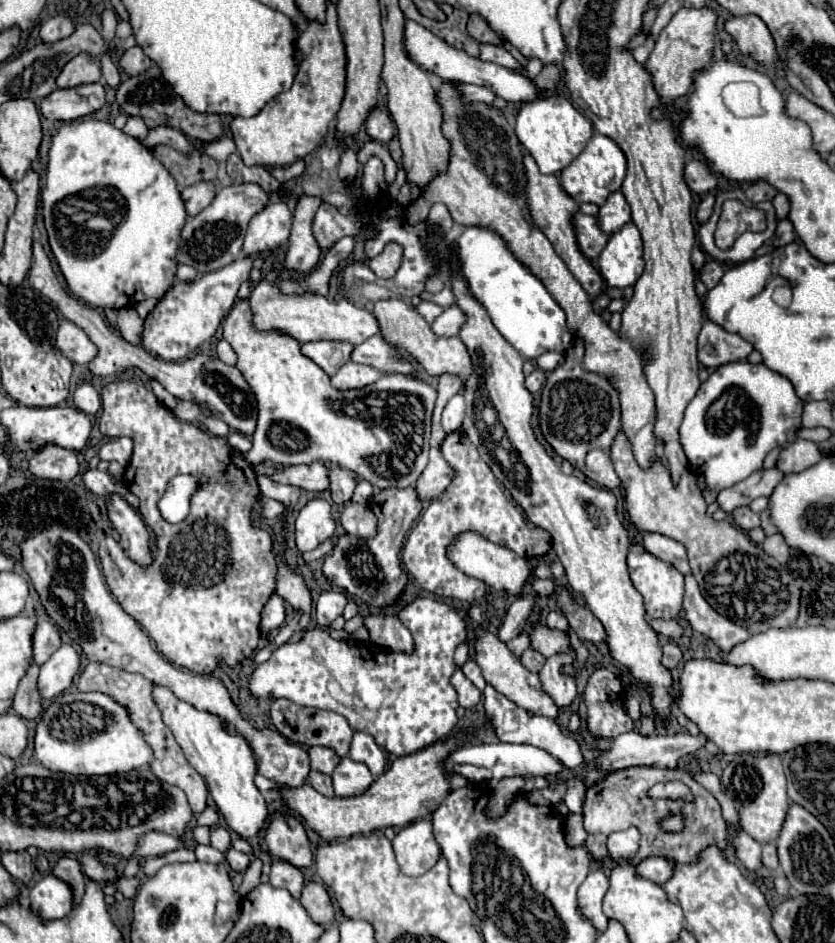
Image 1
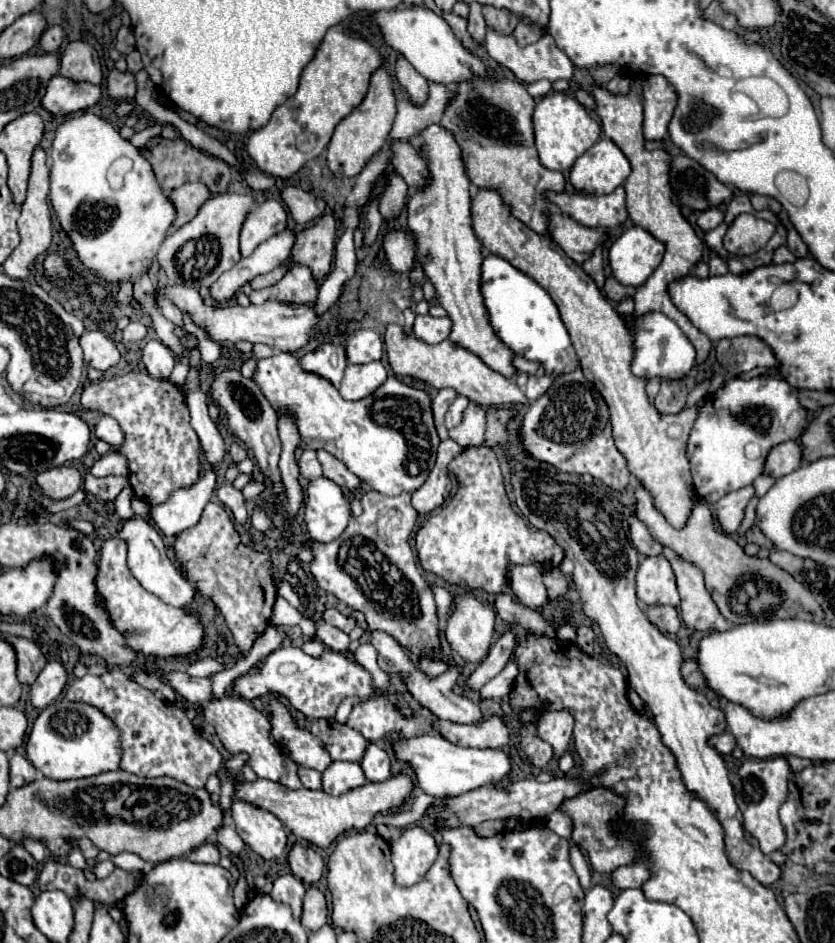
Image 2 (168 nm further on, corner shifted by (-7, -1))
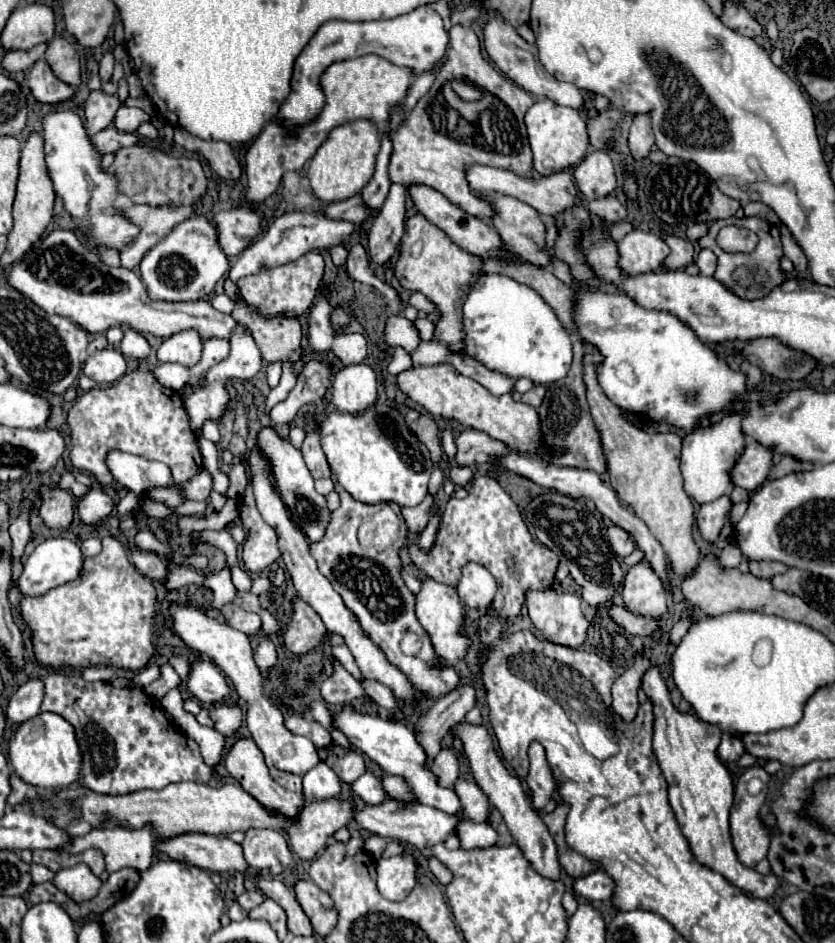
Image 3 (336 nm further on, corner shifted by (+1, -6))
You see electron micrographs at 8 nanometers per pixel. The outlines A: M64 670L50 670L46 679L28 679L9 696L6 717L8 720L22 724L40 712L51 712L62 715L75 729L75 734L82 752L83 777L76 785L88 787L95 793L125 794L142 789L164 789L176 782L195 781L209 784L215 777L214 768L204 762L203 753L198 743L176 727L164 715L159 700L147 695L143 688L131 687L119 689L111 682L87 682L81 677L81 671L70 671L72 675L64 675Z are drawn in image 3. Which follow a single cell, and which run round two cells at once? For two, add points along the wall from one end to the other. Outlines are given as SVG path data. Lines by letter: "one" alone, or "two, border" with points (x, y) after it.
A: two, border (43, 680), (44, 693), (40, 705), (41, 711)

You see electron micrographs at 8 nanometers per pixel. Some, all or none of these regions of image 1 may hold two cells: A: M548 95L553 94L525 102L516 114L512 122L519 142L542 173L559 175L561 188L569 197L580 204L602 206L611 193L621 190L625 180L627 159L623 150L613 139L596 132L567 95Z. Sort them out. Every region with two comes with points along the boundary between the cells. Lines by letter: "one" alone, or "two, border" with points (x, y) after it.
A: two, border (595, 131), (580, 153), (559, 174)

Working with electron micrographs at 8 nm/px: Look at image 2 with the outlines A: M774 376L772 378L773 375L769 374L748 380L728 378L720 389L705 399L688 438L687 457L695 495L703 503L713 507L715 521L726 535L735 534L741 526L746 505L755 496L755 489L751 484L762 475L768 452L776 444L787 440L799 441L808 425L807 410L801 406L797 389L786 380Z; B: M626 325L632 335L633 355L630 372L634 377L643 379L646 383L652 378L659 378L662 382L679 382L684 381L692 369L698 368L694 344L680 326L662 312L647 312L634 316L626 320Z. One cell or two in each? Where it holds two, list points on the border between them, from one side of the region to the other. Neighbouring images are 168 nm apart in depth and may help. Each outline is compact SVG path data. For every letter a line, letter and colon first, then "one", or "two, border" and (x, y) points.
A: two, border (750, 485), (739, 487), (726, 493), (712, 506)
B: one

